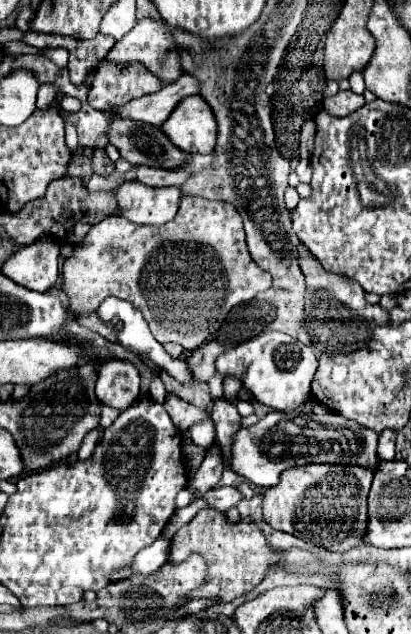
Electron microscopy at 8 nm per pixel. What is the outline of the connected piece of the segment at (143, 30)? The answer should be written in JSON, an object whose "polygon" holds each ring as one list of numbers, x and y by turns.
{"polygon":[[151,19,139,21,121,41,117,41,109,51,109,55,105,55,105,61,119,65,129,65,135,61,143,63,151,73,155,73,165,83,171,83,181,75,181,71,177,71,177,51,173,47,173,35]]}

